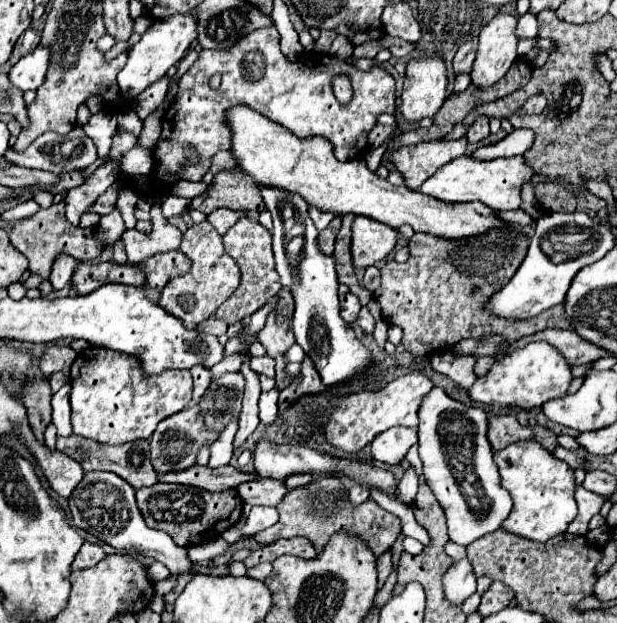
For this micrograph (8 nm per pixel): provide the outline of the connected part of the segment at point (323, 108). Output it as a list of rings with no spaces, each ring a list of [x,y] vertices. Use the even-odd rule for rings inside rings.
[[[275,26],[253,30],[231,48],[201,50],[195,64],[187,74],[183,74],[177,96],[165,116],[171,130],[163,130],[153,148],[155,168],[147,178],[143,194],[149,194],[149,186],[151,194],[159,194],[163,188],[171,186],[171,178],[201,182],[211,168],[213,156],[221,150],[231,150],[231,128],[225,120],[231,106],[249,106],[265,118],[281,124],[297,138],[323,136],[333,144],[335,158],[339,162],[347,162],[363,156],[367,150],[367,134],[375,126],[377,116],[383,112],[395,114],[395,102],[395,80],[381,66],[373,66],[369,72],[363,72],[343,60],[317,52],[303,54],[297,62],[289,62],[279,50]],[[213,74],[223,76],[217,90],[209,86],[209,78]],[[339,74],[345,74],[351,80],[353,98],[349,104],[339,104],[331,94],[331,80]],[[185,148],[191,148],[197,160],[189,160],[185,156]]]

